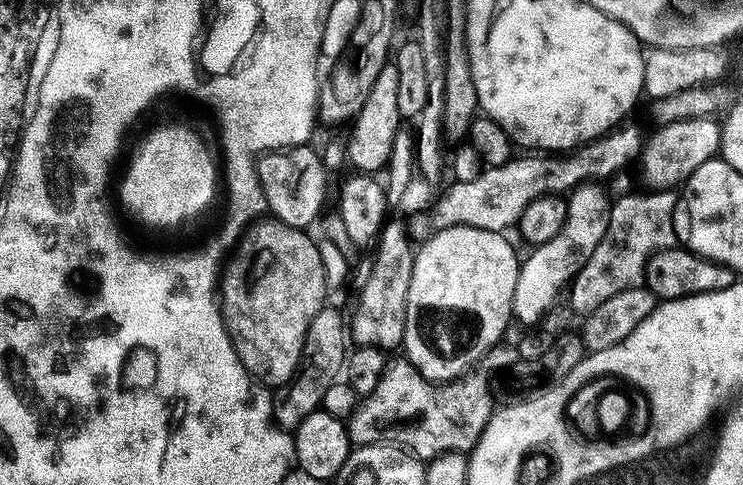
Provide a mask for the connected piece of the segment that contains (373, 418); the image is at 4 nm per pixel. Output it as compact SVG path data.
M501 342L491 348L471 370L454 380L437 382L427 380L406 358L389 359L384 366L380 381L372 393L357 403L352 417L346 421L348 438L353 445L378 444L386 437L387 443L403 446L417 460L427 462L447 452L471 453L480 441L480 436L492 418L492 384L488 381L488 372L500 372L503 368L511 369L517 363L518 353L511 343Z

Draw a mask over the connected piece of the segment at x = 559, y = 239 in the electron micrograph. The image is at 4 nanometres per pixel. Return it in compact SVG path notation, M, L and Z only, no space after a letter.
M587 182L572 190L567 197L566 220L558 234L549 242L537 245L530 256L523 257L512 303L512 314L517 325L536 326L543 321L540 319L555 306L560 295L565 295L572 280L606 234L612 202L599 186L599 183Z

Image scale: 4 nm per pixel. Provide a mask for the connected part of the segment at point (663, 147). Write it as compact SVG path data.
M694 118L686 122L660 124L652 138L647 139L638 157L644 167L644 180L649 189L672 190L683 185L702 166L702 162L713 159L720 150L721 125L712 118Z

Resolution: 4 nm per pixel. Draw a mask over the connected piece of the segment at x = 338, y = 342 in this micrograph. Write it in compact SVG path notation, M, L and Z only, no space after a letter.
M331 306L321 308L314 322L310 322L295 376L275 389L272 397L272 418L277 426L285 430L295 430L302 422L306 422L306 418L310 418L310 414L318 411L322 394L326 394L326 390L337 383L345 367L348 344L350 345L350 332L346 327L346 316L344 320L343 314Z

